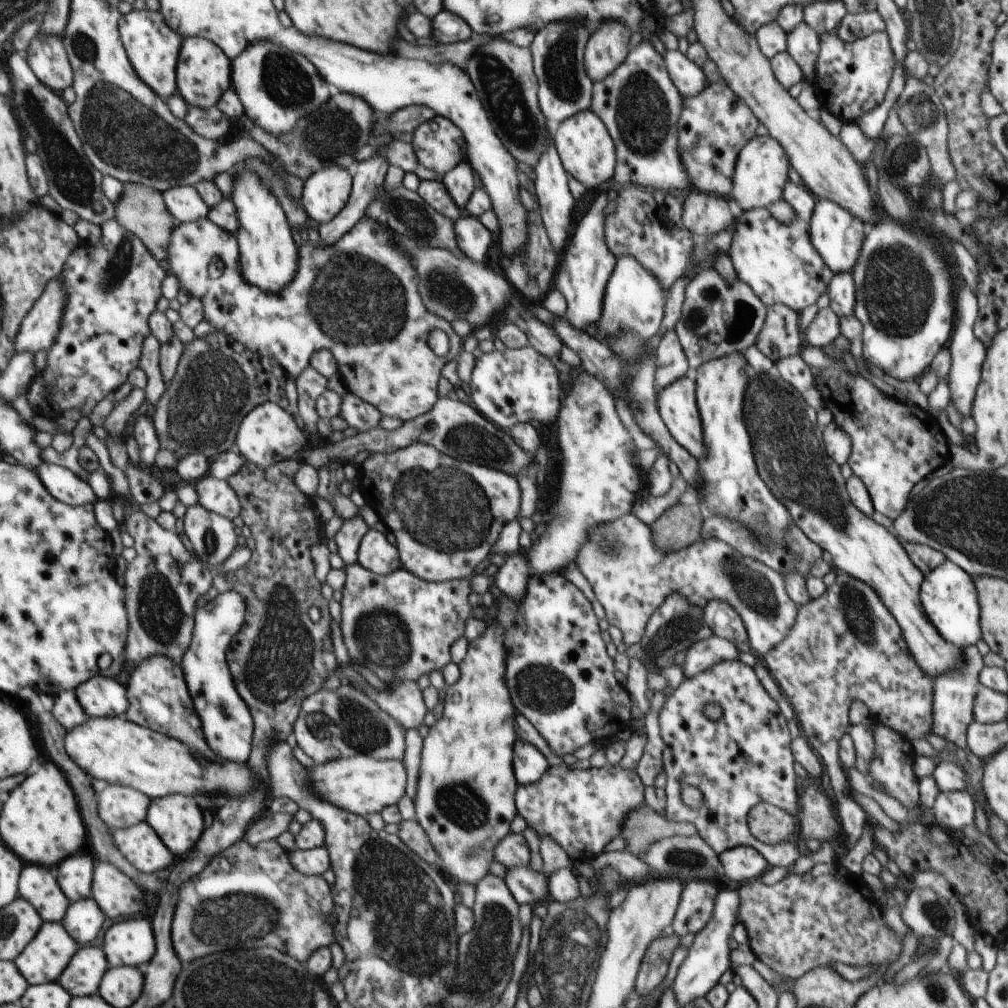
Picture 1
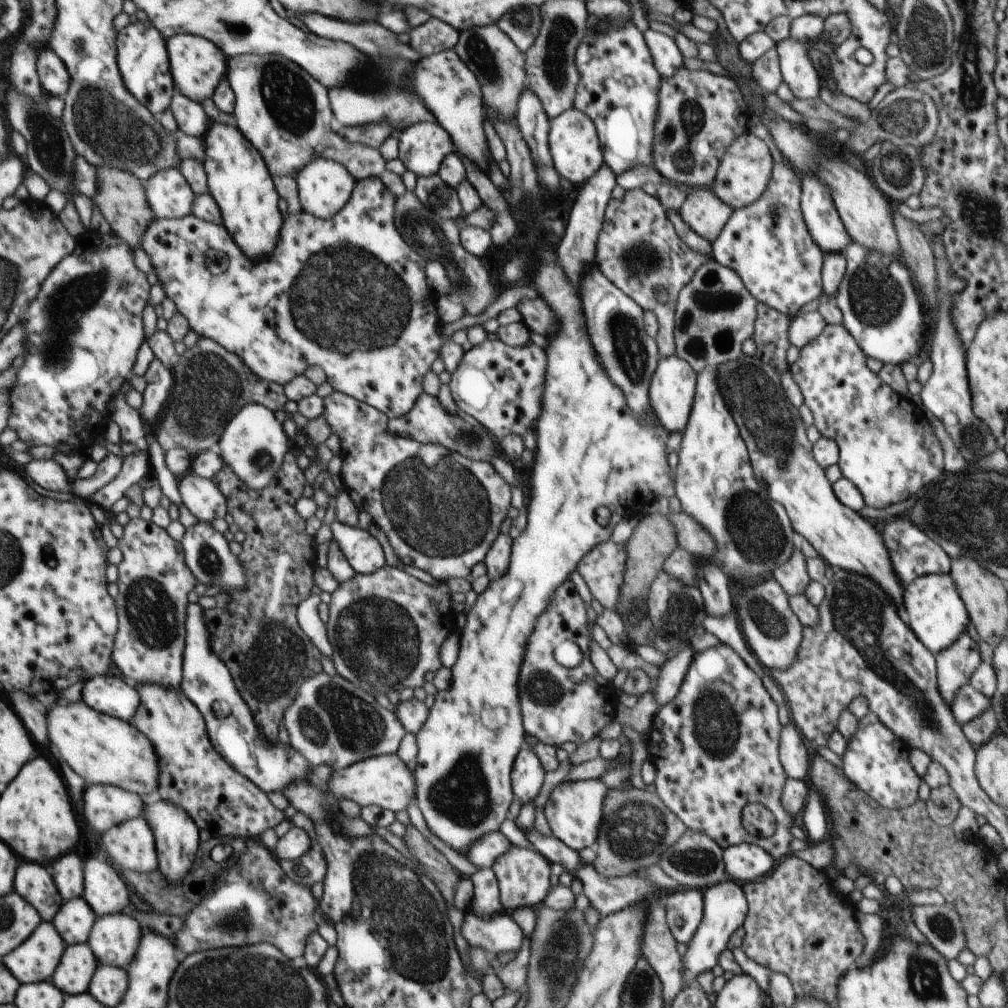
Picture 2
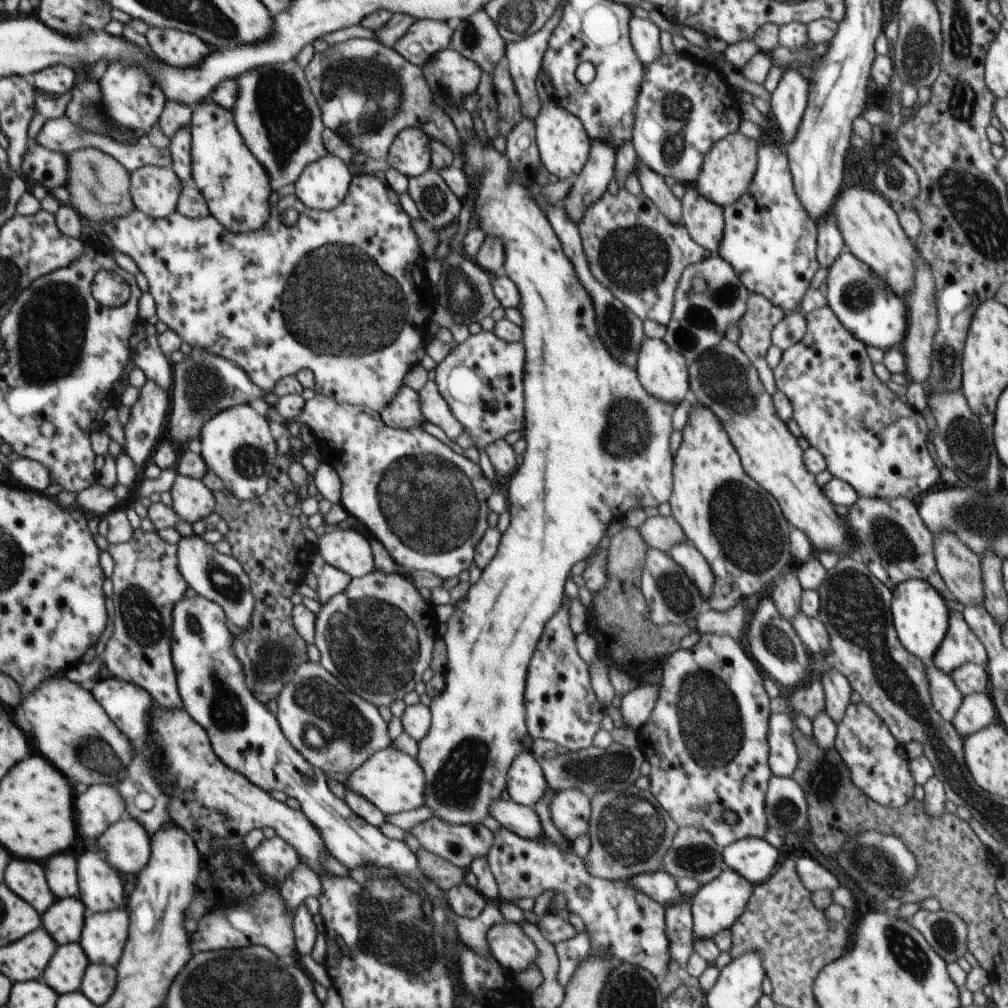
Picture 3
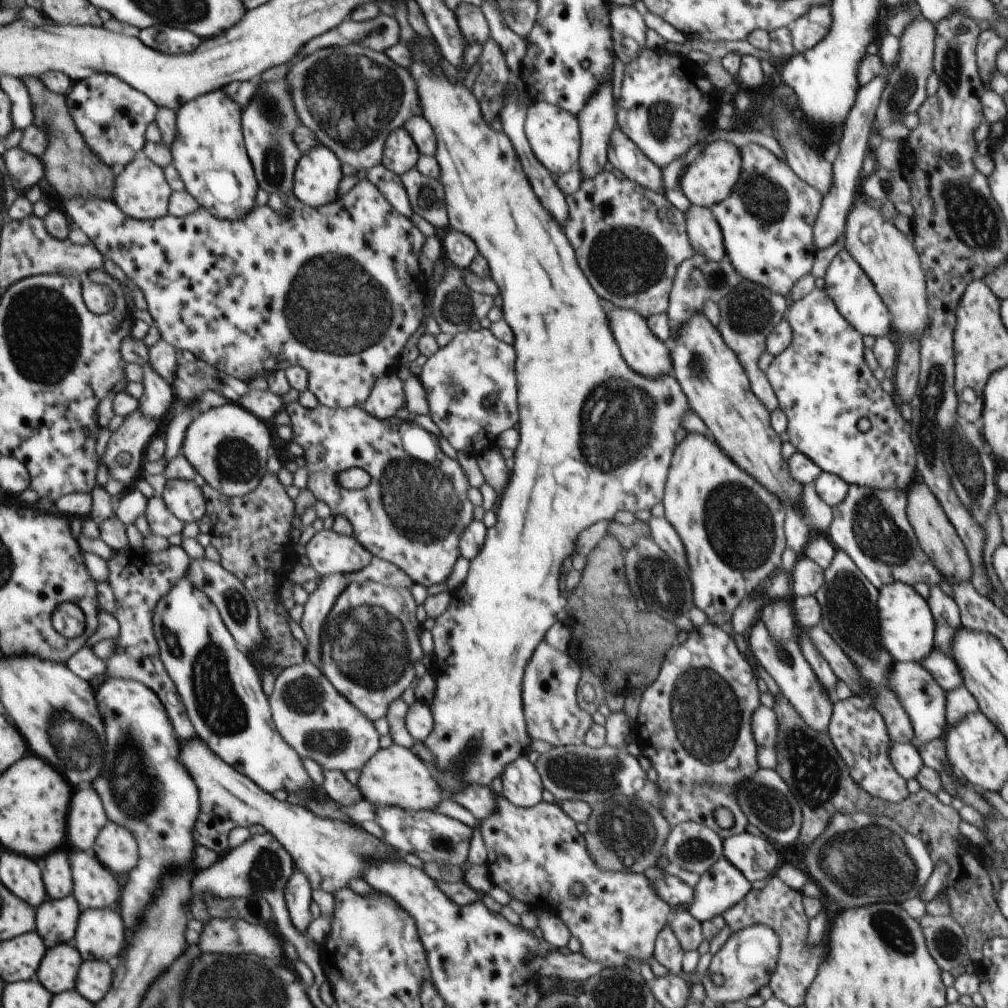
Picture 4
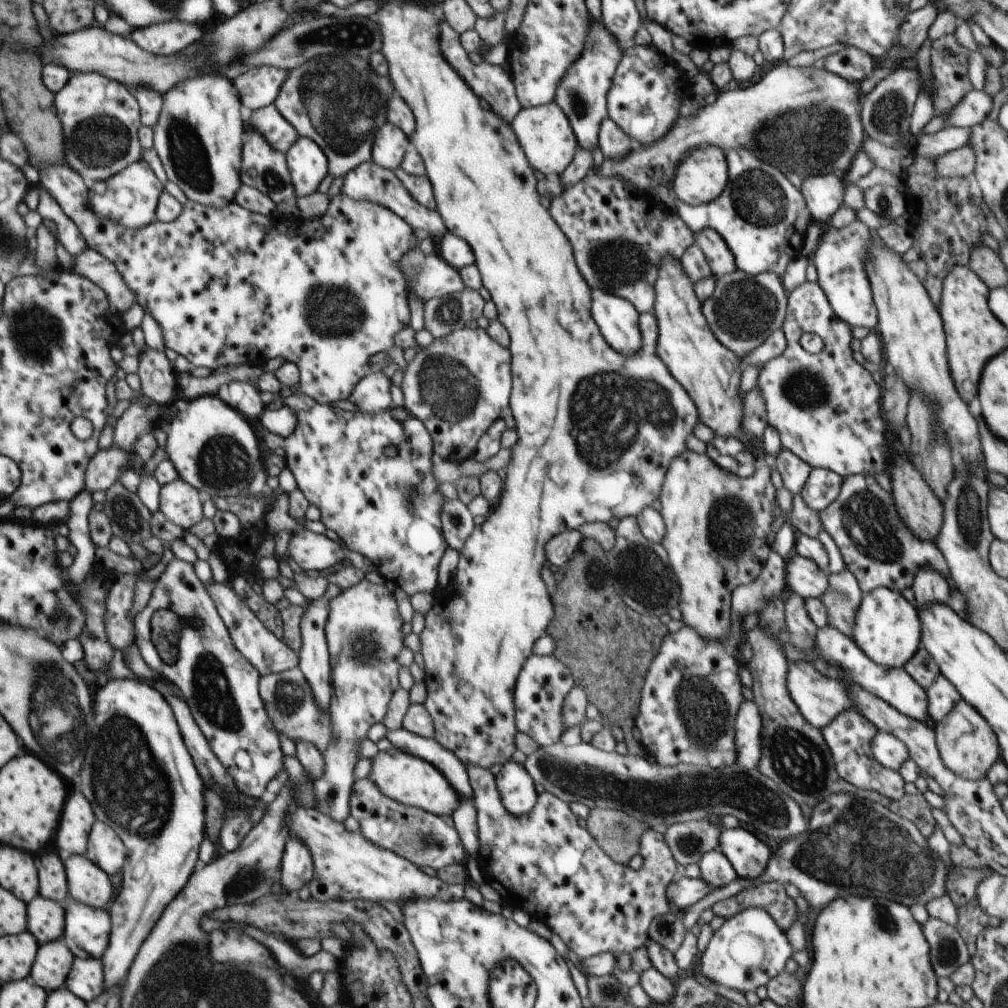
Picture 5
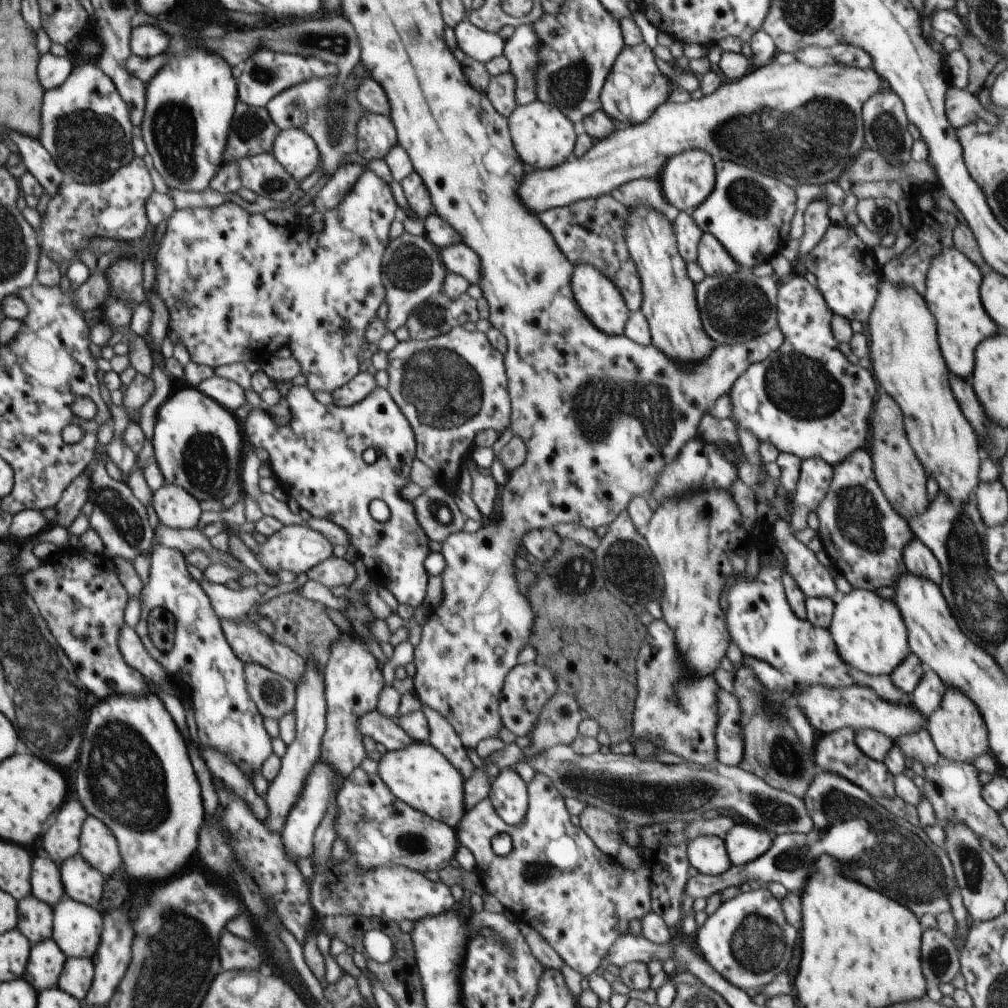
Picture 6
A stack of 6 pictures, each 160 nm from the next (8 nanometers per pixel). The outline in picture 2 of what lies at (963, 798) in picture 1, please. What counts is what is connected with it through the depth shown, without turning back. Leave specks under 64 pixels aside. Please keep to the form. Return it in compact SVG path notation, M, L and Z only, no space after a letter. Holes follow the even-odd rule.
M949 784L933 789L925 803L929 817L937 825L947 828L956 820L961 807L957 794Z

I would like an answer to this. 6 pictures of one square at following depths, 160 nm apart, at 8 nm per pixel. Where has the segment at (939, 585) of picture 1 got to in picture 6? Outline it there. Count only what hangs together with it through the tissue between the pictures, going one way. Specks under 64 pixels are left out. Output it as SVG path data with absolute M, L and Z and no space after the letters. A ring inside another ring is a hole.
M852 589L848 594L839 595L834 601L834 612L828 630L837 646L837 652L851 666L869 675L890 675L891 672L911 653L908 644L907 626L902 613L892 599L880 597L876 591Z

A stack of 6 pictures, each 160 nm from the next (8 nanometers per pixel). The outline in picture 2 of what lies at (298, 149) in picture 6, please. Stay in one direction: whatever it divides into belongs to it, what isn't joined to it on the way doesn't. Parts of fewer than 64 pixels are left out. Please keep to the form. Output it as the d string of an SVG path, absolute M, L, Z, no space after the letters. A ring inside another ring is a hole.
M320 157L310 161L296 175L301 210L319 219L332 218L351 197L355 187L355 178L347 168L335 160Z

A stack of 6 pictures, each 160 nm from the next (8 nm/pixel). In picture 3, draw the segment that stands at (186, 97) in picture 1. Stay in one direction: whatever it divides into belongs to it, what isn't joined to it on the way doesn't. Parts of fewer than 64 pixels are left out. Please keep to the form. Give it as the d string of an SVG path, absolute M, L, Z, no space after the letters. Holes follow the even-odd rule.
M154 27L145 36L158 58L181 69L198 67L213 51L195 34L178 29Z

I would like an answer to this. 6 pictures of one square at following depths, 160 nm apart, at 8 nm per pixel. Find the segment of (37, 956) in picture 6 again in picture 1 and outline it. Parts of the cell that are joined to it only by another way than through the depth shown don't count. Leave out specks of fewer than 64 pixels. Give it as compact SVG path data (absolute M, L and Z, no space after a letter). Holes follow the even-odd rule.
M88 945L78 950L57 983L73 997L91 996L97 994L109 968L109 960L106 960L102 948Z

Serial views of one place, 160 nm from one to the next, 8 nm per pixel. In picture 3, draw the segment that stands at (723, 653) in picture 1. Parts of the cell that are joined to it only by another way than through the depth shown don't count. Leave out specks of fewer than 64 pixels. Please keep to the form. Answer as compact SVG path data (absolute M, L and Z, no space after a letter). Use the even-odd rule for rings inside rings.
M645 684L624 695L619 707L627 722L626 727L638 731L650 718L659 697L659 688L657 684Z

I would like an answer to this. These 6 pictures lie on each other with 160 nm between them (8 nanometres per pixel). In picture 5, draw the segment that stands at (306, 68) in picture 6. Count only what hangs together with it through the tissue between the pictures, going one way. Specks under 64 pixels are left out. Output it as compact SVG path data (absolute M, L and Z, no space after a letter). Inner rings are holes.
M262 66L250 68L248 72L244 72L244 76L238 76L234 80L234 86L240 94L241 103L255 111L275 102L284 80L284 70Z

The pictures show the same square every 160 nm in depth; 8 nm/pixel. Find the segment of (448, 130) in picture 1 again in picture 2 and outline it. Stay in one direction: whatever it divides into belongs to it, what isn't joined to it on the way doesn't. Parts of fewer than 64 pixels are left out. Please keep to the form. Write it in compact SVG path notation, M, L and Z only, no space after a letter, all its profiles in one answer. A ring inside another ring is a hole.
M418 122L398 135L399 159L417 177L439 172L442 161L454 152L450 134L438 122Z

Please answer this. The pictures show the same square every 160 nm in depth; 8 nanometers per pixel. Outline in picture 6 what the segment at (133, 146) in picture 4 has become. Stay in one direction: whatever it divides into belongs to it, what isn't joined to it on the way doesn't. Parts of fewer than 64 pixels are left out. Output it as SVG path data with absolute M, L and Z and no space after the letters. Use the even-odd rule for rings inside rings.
M94 62L78 64L64 84L46 89L43 130L38 140L62 168L65 180L99 183L133 162L133 121L113 79Z

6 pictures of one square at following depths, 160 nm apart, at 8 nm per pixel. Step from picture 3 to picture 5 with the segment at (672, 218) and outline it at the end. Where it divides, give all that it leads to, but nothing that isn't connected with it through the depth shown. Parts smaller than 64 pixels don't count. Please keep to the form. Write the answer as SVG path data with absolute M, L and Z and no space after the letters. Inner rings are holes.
M612 119L602 121L599 147L606 159L619 161L633 152L635 142Z

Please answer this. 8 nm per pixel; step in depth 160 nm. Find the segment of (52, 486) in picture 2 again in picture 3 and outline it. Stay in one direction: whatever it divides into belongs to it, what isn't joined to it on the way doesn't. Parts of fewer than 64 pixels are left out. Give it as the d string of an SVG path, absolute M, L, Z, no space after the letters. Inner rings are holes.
M22 457L8 466L13 484L43 493L51 485L51 470L38 461Z

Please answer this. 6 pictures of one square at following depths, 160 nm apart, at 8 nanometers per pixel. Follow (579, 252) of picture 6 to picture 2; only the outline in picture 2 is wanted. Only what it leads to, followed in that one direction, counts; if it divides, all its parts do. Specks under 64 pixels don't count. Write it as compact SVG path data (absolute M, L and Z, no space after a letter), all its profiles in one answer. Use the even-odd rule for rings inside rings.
M642 187L629 190L624 192L624 197L622 200L610 199L607 209L605 210L605 222L603 223L602 230L599 234L599 239L597 242L597 262L595 263L597 268L600 269L606 278L609 278L618 288L622 289L622 292L625 292L636 304L639 304L642 308L642 311L652 311L657 316L659 320L659 334L655 337L655 341L659 346L659 356L662 359L666 357L676 356L676 343L674 340L674 329L675 329L675 306L677 305L677 300L682 288L686 286L686 283L689 283L694 276L694 273L702 266L706 261L710 260L710 257L705 257L699 252L694 252L694 249L691 249L682 239L678 236L674 225L670 220L668 220L667 214L664 207L660 201L652 195L648 195Z

